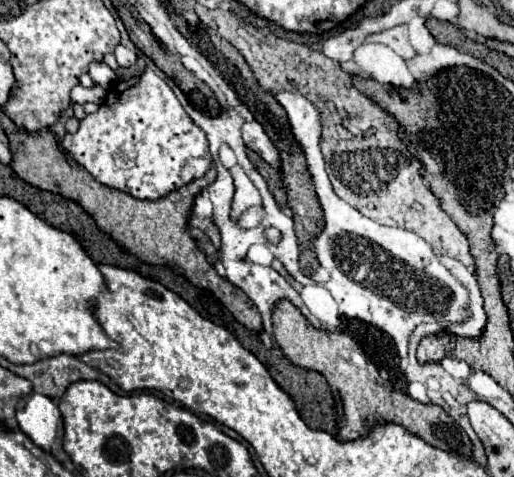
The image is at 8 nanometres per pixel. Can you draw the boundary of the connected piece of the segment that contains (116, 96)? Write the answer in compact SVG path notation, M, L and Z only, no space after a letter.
M147 68L143 74L129 80L121 80L113 88L115 90L107 92L101 108L81 120L77 134L67 134L63 138L63 148L77 164L81 164L97 182L127 192L139 200L159 200L169 192L189 184L191 180L205 176L211 166L205 132L195 126L195 122L183 110L177 96L163 78L159 78L153 70Z

